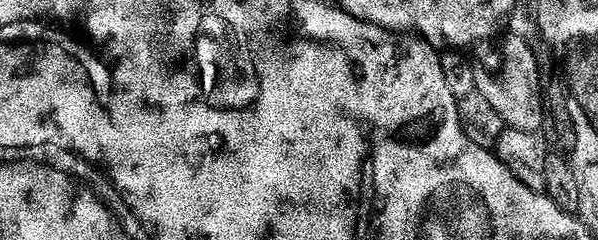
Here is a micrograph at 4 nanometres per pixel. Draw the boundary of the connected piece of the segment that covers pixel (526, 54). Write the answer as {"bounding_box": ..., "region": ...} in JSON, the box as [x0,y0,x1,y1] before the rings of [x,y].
{"bounding_box":[475,34,545,131],"region":[[[509,34],[501,46],[503,60],[499,74],[478,73],[475,78],[476,93],[479,93],[491,108],[494,108],[506,127],[519,131],[540,131],[545,121],[545,104],[541,93],[541,77],[534,52],[521,35]]]}

